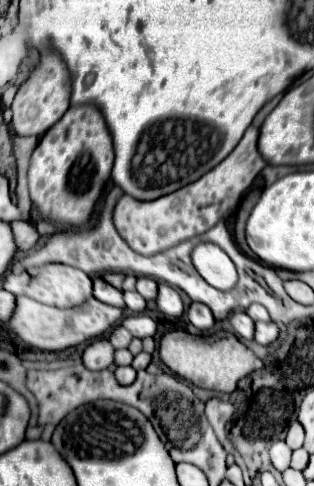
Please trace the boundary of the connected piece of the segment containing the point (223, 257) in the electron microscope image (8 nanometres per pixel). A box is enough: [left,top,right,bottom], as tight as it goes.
[192,242,238,290]

